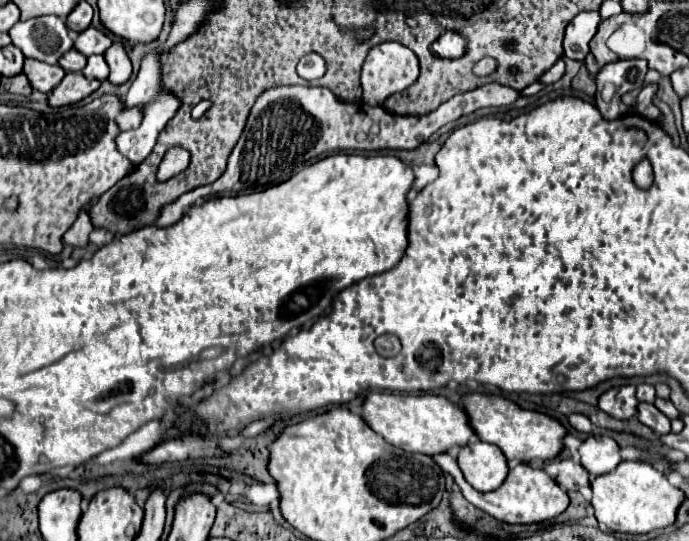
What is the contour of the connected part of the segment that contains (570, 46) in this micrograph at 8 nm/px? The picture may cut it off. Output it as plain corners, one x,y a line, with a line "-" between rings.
580,12
568,26
566,26
566,34
564,34
564,56
572,58
572,60
584,60
586,54
590,52
588,44
592,40
592,36
596,34
600,24
600,16
598,12

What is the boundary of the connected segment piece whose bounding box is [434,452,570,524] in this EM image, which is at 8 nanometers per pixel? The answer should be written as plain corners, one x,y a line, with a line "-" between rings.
448,453
438,454
434,456
434,462
442,468
446,473
449,473
455,480
455,483
460,486
462,496
474,504
476,508
484,510
486,514
494,516
496,520
508,522
508,524
534,524
534,522
542,522
546,518
554,518
558,514
562,514
566,510
566,506
570,504
568,494
544,472
544,470
532,470
526,464
518,464
516,468
512,468
506,476
506,480
502,482
500,488
496,488
494,492
478,492
474,490
466,480
460,470
457,461

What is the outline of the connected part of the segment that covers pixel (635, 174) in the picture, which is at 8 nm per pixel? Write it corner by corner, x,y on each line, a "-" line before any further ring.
642,160
642,162
638,162
638,164
634,166
634,170
632,170
632,180
634,180
634,184
636,184
638,188
642,188
642,190
650,188
650,184
652,184
652,180
654,180
654,172
652,172
652,166
650,166
648,160

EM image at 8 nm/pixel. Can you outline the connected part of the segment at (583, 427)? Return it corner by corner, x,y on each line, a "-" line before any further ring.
570,414
568,416
568,424
574,430
578,430
578,432
584,432
584,434
590,434
592,432
592,422
586,416
582,416
582,414

